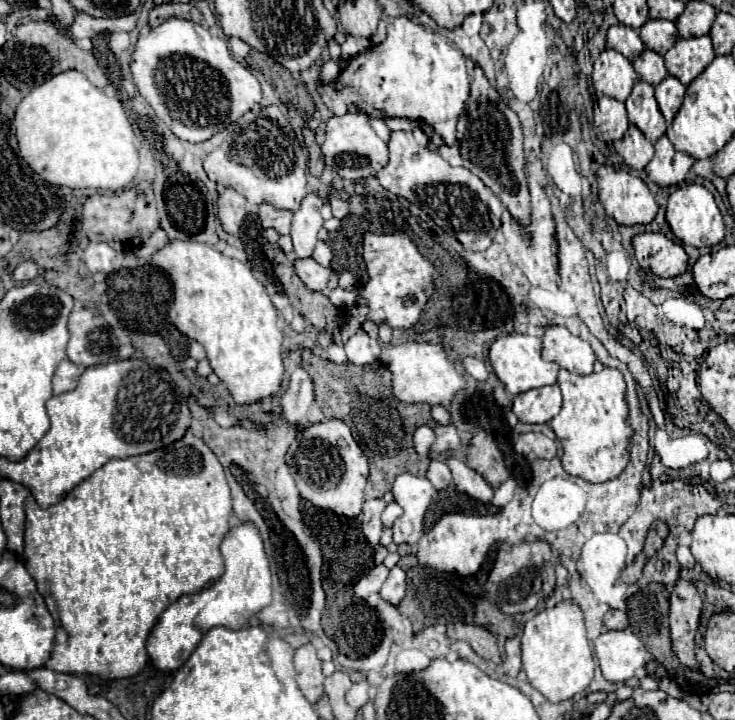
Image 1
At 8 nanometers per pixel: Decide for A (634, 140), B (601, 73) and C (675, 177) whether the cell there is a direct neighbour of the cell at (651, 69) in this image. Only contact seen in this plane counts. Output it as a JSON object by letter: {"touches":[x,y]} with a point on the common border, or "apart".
{"A":"apart","B":{"touches":[634,70]},"C":"apart"}

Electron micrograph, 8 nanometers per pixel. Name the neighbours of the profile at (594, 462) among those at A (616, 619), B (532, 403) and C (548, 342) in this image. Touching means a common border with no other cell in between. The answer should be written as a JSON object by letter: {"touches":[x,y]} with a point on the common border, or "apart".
{"A":"apart","B":{"touches":[561,403]},"C":{"touches":[580,373]}}

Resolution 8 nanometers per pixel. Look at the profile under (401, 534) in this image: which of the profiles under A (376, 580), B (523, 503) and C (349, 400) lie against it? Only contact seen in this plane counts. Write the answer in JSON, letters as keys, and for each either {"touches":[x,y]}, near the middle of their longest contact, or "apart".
{"A":"apart","B":{"touches":[419,538]},"C":{"touches":[406,472]}}

